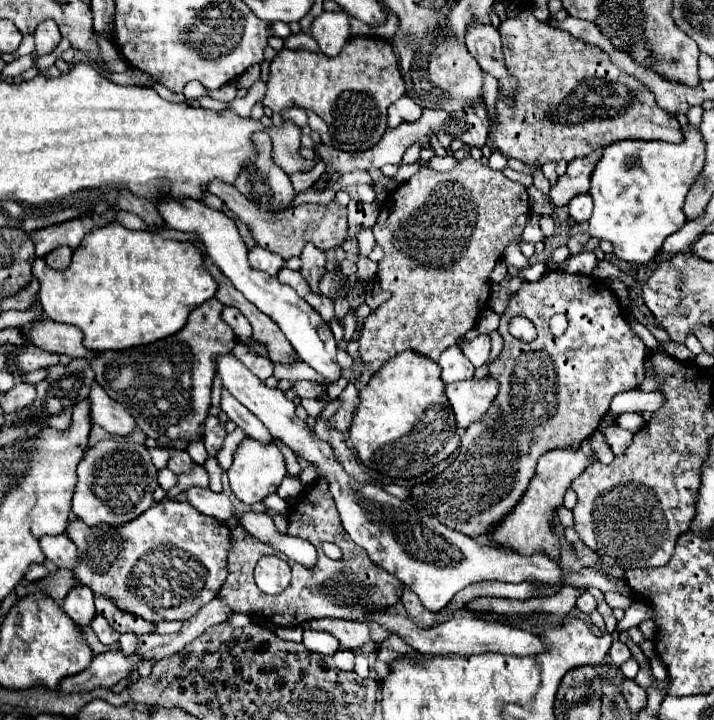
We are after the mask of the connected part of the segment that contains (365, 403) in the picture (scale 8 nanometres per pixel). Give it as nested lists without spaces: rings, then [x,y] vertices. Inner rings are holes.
[[[400,353],[382,365],[378,375],[374,375],[360,391],[360,405],[350,427],[350,441],[356,447],[358,459],[368,469],[390,479],[414,479],[448,459],[460,447],[460,431],[456,427],[454,411],[448,403],[444,387],[446,385],[440,379],[440,365],[418,357],[418,353]]]

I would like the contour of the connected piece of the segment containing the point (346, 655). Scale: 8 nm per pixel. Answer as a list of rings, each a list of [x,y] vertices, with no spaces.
[[[338,651],[336,655],[332,655],[334,663],[338,669],[342,671],[352,671],[354,669],[354,653],[352,651]]]

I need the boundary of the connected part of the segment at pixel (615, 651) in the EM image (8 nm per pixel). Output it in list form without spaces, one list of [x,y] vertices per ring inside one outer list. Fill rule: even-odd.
[[[614,641],[612,643],[612,647],[610,647],[610,661],[612,661],[612,665],[614,667],[620,667],[626,659],[630,659],[632,655],[630,655],[630,649],[622,643],[622,641]]]

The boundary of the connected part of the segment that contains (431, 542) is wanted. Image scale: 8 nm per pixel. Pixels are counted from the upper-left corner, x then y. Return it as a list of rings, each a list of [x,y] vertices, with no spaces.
[[[222,355],[218,357],[216,373],[222,379],[222,385],[252,413],[256,415],[270,435],[278,441],[282,441],[286,447],[290,447],[298,457],[302,457],[306,463],[316,467],[316,473],[320,479],[324,479],[330,487],[330,495],[336,501],[338,513],[342,517],[342,525],[350,539],[360,545],[370,561],[378,567],[382,567],[386,573],[394,575],[400,583],[404,583],[410,591],[414,591],[420,599],[420,603],[436,613],[438,609],[446,607],[450,599],[462,591],[464,587],[484,581],[484,579],[496,579],[506,583],[522,583],[528,579],[534,581],[560,581],[562,585],[572,587],[598,587],[600,591],[620,591],[622,595],[630,595],[630,589],[626,587],[624,579],[620,583],[610,581],[606,575],[598,573],[596,569],[582,569],[580,573],[566,573],[554,565],[554,561],[546,559],[544,555],[530,555],[522,557],[512,551],[500,551],[496,547],[484,547],[476,539],[462,535],[446,525],[442,525],[436,517],[420,513],[414,505],[408,501],[400,501],[398,497],[386,493],[382,485],[374,483],[360,483],[358,479],[350,477],[344,467],[338,463],[332,447],[318,439],[314,429],[306,425],[300,417],[296,417],[296,405],[292,399],[286,397],[284,391],[278,387],[270,389],[260,381],[254,373],[246,369],[234,355]]]

